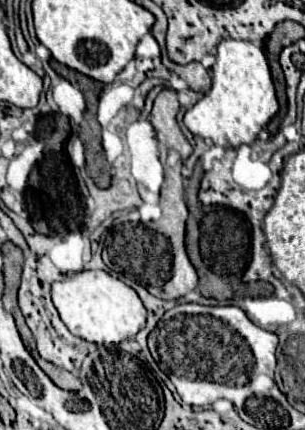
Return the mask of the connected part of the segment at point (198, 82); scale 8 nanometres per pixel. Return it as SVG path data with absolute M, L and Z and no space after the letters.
M163 59L165 61L165 67L173 73L177 73L183 81L187 81L187 85L193 89L193 91L203 91L207 93L209 87L211 87L211 77L209 77L209 71L201 65L201 63L187 63L187 65L177 65L173 63L171 59Z

